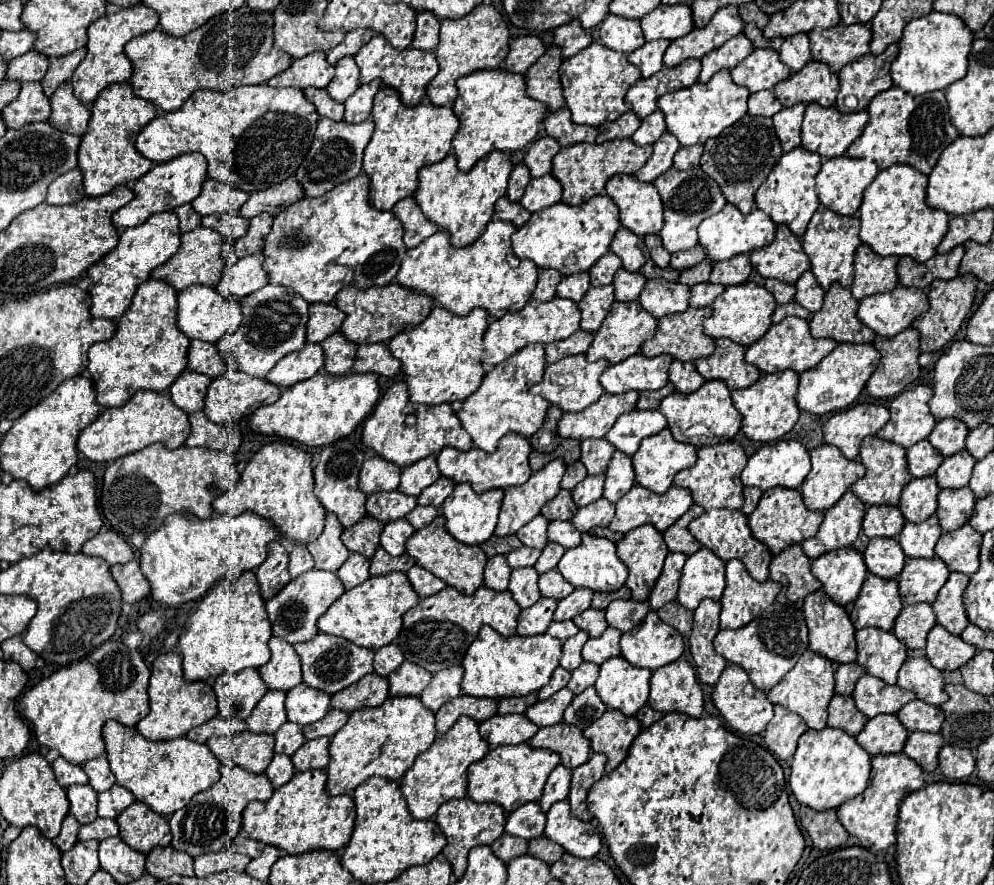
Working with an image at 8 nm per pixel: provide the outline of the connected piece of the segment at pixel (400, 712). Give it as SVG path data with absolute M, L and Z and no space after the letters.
M389 696L379 708L355 710L329 744L327 794L349 794L371 776L399 780L415 758L429 750L435 736L435 714L427 710L417 696Z

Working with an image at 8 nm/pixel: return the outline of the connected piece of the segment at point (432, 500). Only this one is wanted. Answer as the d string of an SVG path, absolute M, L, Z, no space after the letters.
M439 478L429 488L423 490L423 494L417 498L417 504L419 506L435 506L435 508L439 508L445 502L445 498L453 492L453 488L455 488L455 482L451 482L447 478Z

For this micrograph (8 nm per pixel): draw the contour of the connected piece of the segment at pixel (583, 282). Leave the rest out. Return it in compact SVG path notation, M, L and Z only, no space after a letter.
M587 272L563 276L557 286L557 296L579 302L583 298L583 294L587 292L587 288L589 288L589 274Z

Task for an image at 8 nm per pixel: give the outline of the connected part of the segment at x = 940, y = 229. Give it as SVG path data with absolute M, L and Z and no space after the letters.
M895 164L881 170L863 192L859 208L859 238L879 256L909 256L915 262L927 262L947 232L949 216L943 210L929 208L925 202L927 176L907 164Z

